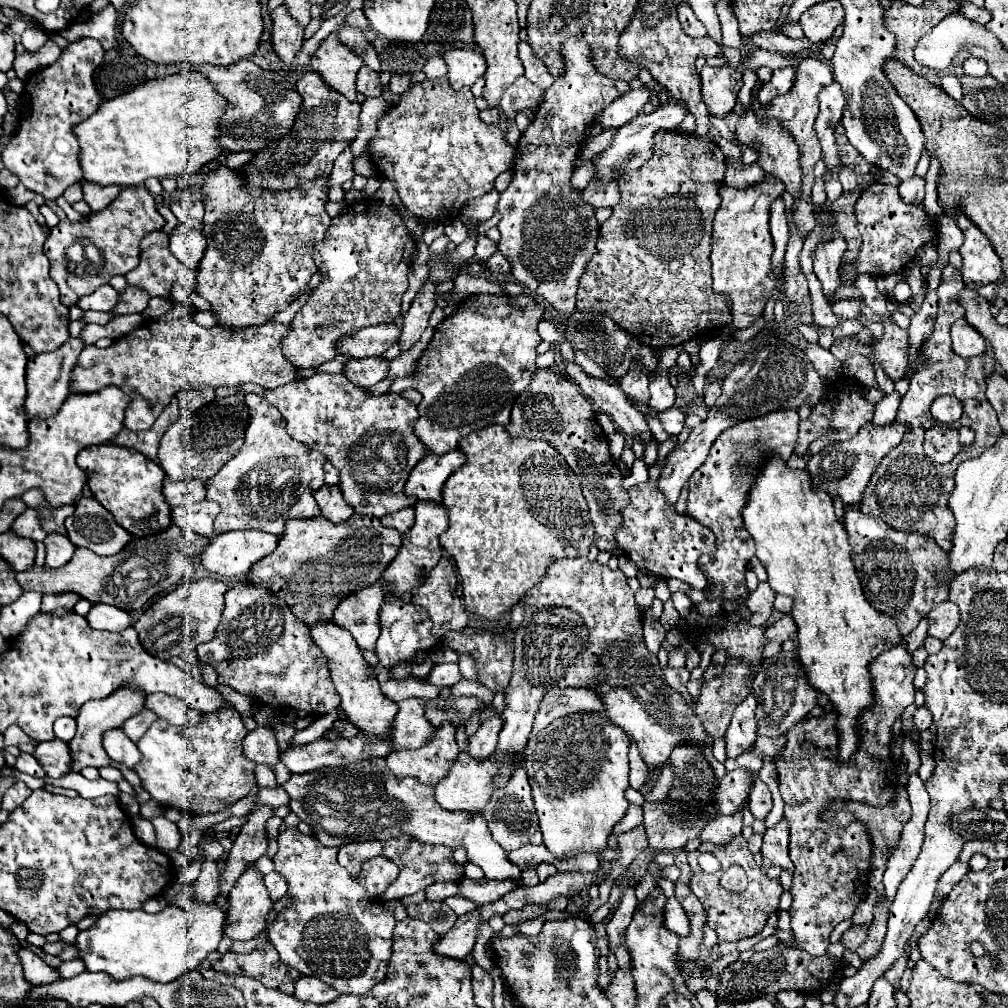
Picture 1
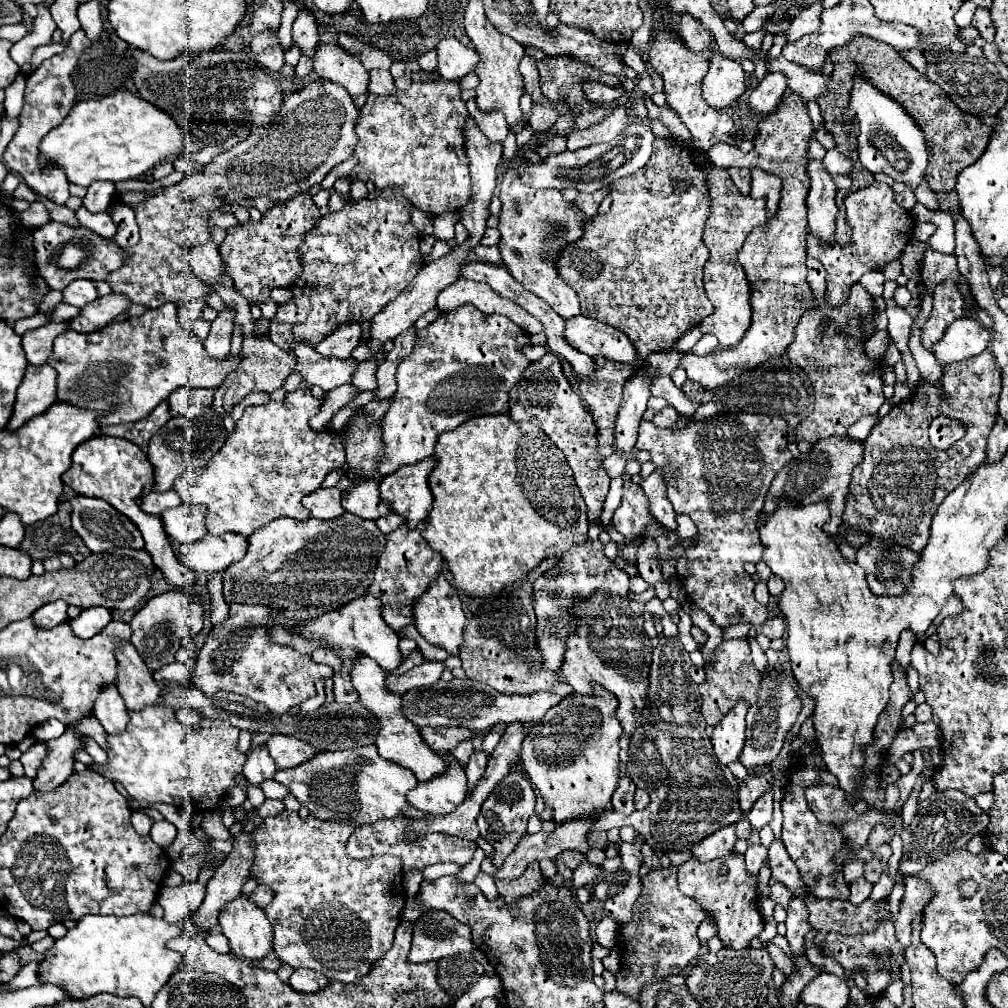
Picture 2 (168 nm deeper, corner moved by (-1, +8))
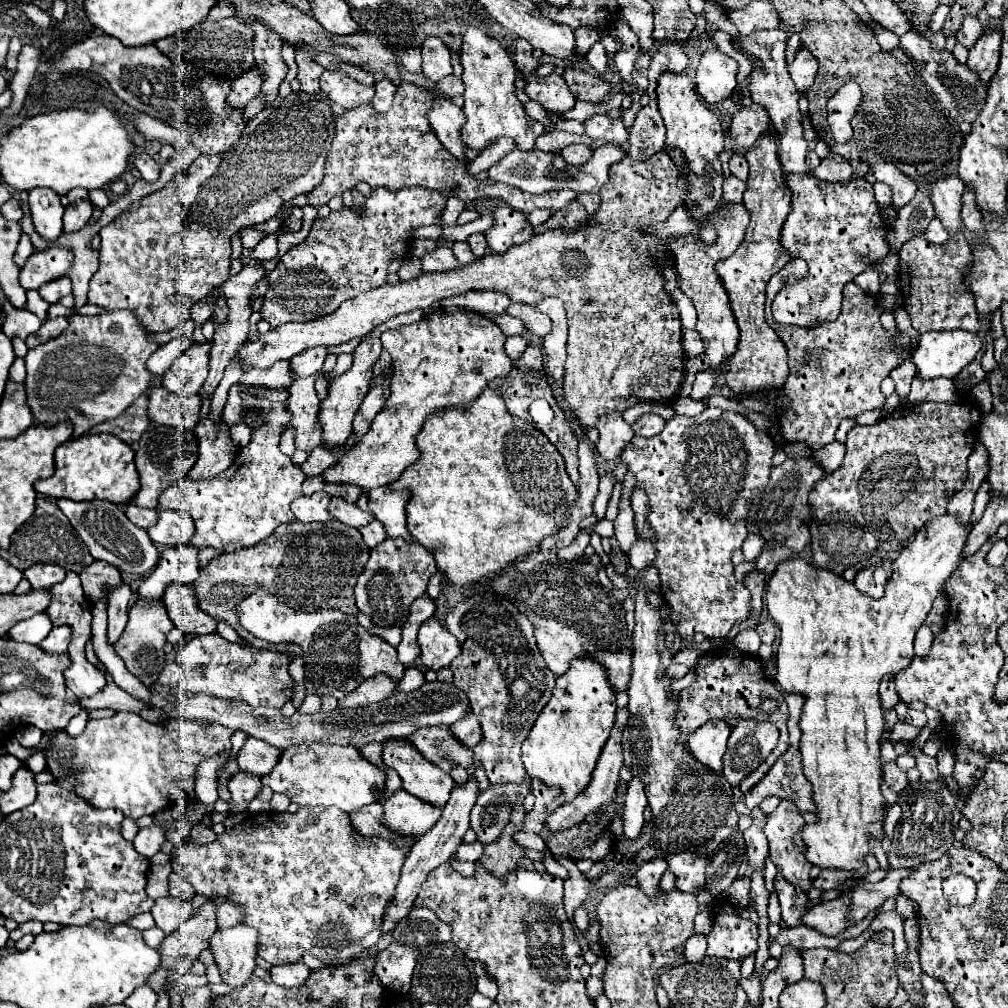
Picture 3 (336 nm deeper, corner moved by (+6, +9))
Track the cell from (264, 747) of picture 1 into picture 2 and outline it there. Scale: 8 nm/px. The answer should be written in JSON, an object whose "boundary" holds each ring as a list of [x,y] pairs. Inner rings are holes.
{"boundary":[[[257,746],[253,752],[247,752],[247,762],[243,766],[243,776],[249,780],[249,784],[259,786],[263,780],[269,780],[277,772],[277,766],[273,764],[273,758],[269,752],[265,752],[265,746]]]}

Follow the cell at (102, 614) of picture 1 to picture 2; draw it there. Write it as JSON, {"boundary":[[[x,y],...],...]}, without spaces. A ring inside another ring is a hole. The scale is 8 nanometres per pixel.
{"boundary":[[[87,608],[85,612],[81,612],[81,616],[73,618],[69,622],[69,626],[75,636],[87,640],[87,638],[99,634],[105,628],[105,624],[109,624],[111,620],[113,620],[113,616],[107,608]]]}

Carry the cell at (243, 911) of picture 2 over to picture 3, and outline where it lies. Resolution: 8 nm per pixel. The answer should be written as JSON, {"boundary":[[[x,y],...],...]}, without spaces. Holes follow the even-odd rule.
{"boundary":[[[246,923],[218,929],[210,939],[210,949],[214,953],[214,961],[218,963],[222,981],[232,987],[240,987],[256,969],[258,931]]]}

